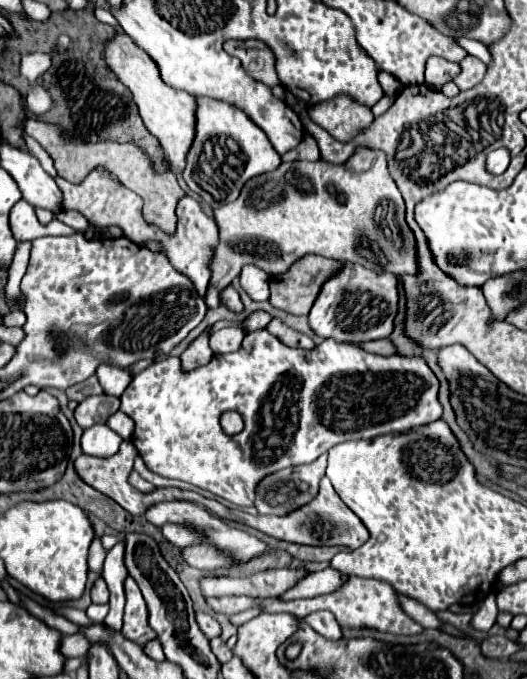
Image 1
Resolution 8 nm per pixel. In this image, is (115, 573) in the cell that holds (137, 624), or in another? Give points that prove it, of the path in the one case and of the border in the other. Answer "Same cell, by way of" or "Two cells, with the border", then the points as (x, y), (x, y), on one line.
Two cells, with the border (121, 631), (123, 625), (123, 614), (125, 609), (124, 581), (126, 580), (126, 577), (129, 576)

